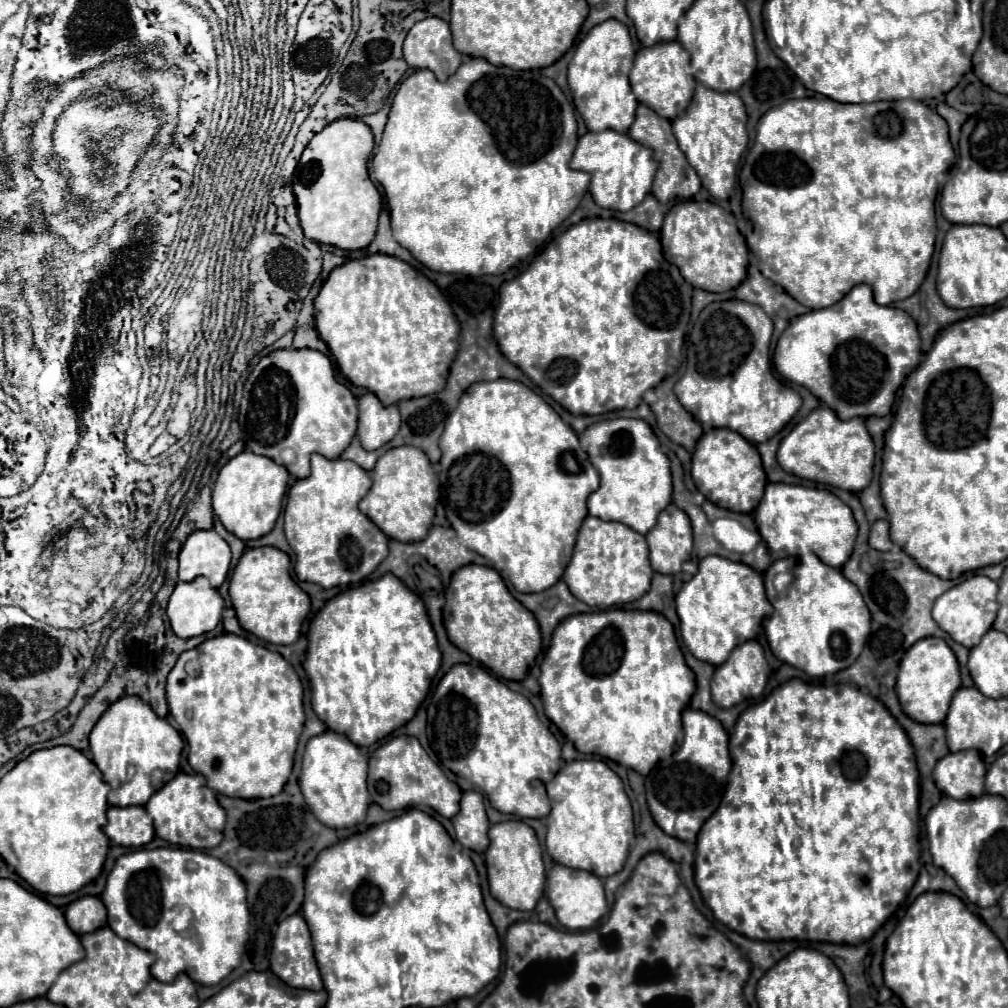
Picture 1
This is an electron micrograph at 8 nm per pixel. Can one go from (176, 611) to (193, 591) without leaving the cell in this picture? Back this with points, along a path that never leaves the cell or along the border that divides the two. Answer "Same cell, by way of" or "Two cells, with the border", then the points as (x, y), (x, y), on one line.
Same cell, by way of (182, 601)

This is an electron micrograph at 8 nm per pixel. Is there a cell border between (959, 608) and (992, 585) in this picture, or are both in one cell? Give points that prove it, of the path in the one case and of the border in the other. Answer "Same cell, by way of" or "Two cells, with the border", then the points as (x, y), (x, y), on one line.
Same cell, by way of (964, 592)

